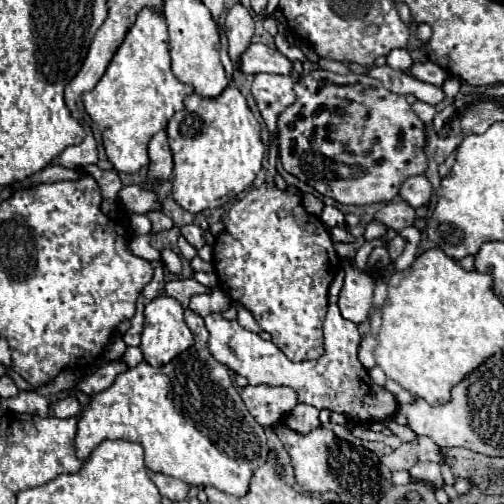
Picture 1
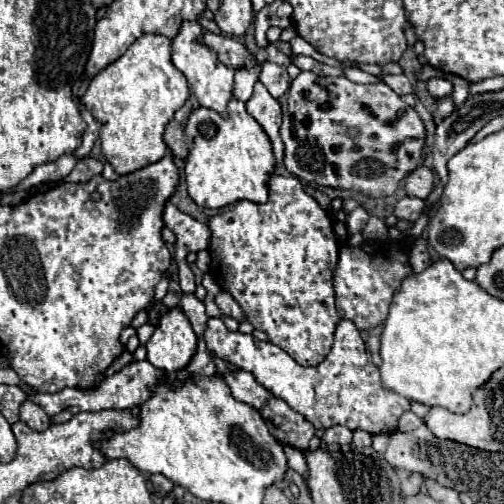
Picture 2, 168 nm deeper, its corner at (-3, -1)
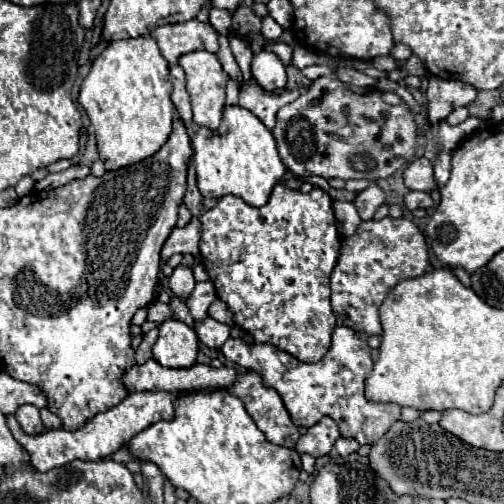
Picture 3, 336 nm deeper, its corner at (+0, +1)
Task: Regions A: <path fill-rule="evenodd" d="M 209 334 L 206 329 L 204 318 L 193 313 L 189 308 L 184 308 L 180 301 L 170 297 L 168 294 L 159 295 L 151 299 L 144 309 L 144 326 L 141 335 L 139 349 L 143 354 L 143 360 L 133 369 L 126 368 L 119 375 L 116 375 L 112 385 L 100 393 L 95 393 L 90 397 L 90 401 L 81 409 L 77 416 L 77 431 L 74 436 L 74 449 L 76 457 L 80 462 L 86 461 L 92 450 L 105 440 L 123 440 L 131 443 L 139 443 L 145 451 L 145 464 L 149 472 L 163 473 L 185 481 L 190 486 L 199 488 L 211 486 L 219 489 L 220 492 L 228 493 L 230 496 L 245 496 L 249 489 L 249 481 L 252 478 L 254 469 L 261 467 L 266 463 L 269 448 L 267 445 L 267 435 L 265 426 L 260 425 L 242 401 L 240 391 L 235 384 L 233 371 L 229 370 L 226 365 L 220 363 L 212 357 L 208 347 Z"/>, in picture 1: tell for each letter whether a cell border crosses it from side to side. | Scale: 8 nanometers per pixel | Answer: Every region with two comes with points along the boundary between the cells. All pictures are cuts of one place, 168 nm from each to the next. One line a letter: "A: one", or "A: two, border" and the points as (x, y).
A: two, border (185, 308), (183, 317), (193, 336), (190, 346), (160, 366), (153, 366), (143, 360)

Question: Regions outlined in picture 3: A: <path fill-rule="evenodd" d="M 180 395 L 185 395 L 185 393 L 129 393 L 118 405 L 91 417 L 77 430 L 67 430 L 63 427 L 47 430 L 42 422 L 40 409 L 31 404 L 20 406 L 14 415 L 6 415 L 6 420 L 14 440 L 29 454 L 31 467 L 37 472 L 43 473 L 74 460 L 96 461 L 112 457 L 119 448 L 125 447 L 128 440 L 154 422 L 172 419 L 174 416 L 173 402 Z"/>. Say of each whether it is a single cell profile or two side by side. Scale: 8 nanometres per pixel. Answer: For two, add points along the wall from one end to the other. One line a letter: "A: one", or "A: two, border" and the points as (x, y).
A: two, border (12, 415), (27, 433), (35, 434), (46, 430)

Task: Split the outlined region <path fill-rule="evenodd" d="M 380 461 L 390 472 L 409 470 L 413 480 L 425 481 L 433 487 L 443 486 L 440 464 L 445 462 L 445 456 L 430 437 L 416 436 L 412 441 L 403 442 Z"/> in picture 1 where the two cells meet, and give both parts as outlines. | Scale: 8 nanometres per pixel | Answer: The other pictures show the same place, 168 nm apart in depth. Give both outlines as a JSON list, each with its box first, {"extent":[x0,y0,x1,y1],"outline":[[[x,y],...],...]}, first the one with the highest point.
[{"extent":[380,436,445,472],"outline":[[[416,436],[409,442],[403,442],[389,455],[384,454],[380,461],[390,472],[410,470],[417,461],[431,461],[442,464],[445,462],[442,448],[430,437]]]},{"extent":[409,461,443,487],"outline":[[[417,461],[409,470],[413,480],[425,481],[433,487],[442,487],[443,480],[441,476],[440,464],[431,461]]]}]

